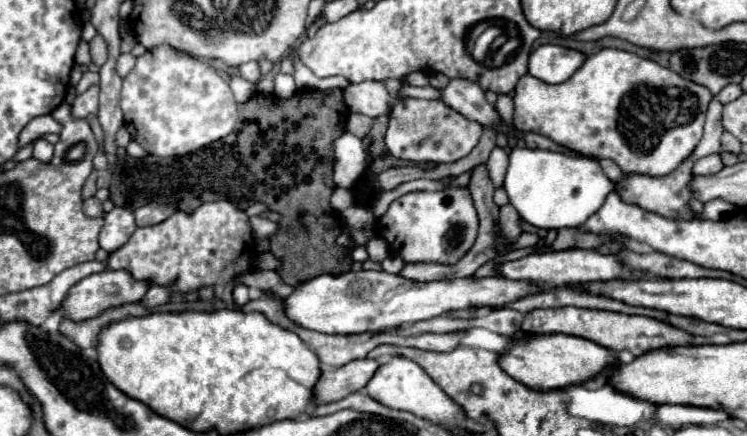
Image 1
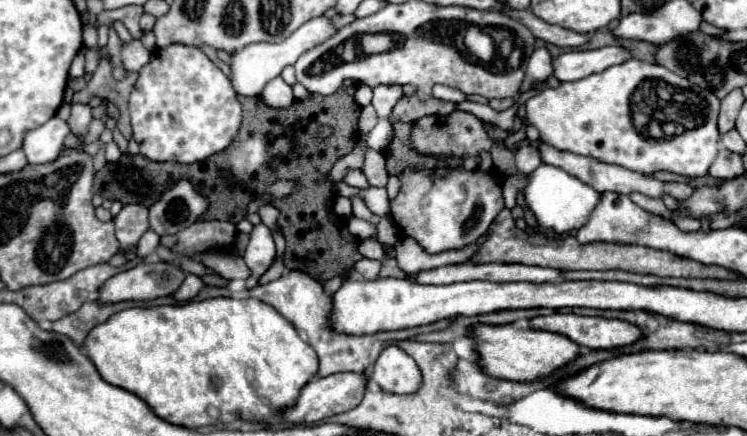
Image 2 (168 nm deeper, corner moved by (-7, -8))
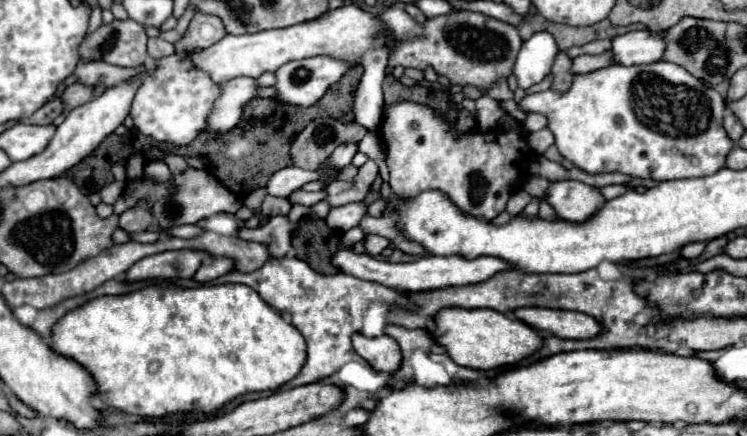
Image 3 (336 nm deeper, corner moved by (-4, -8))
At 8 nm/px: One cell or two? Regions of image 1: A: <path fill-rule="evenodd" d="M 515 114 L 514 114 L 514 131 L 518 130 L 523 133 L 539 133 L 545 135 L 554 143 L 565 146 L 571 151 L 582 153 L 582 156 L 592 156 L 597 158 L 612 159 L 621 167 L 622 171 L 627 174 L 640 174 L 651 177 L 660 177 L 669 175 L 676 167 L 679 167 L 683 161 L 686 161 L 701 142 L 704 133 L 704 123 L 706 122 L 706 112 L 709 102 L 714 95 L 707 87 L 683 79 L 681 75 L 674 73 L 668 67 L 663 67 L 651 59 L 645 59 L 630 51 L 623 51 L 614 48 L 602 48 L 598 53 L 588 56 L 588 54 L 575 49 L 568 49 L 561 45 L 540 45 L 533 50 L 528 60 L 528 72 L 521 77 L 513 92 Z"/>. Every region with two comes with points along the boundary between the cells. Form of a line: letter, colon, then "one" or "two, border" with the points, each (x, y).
A: two, border (587, 55), (580, 64), (580, 67), (570, 77), (555, 84), (545, 82), (527, 72)

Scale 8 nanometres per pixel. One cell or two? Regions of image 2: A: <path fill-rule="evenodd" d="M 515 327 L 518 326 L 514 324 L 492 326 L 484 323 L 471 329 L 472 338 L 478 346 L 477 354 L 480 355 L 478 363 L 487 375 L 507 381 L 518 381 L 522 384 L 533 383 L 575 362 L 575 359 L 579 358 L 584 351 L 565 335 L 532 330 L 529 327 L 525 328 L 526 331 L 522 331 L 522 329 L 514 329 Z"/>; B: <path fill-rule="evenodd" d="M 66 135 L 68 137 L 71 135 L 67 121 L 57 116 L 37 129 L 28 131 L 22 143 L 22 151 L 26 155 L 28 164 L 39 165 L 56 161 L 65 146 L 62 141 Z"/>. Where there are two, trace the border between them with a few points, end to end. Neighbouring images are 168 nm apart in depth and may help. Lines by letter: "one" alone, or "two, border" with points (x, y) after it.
A: one
B: one

